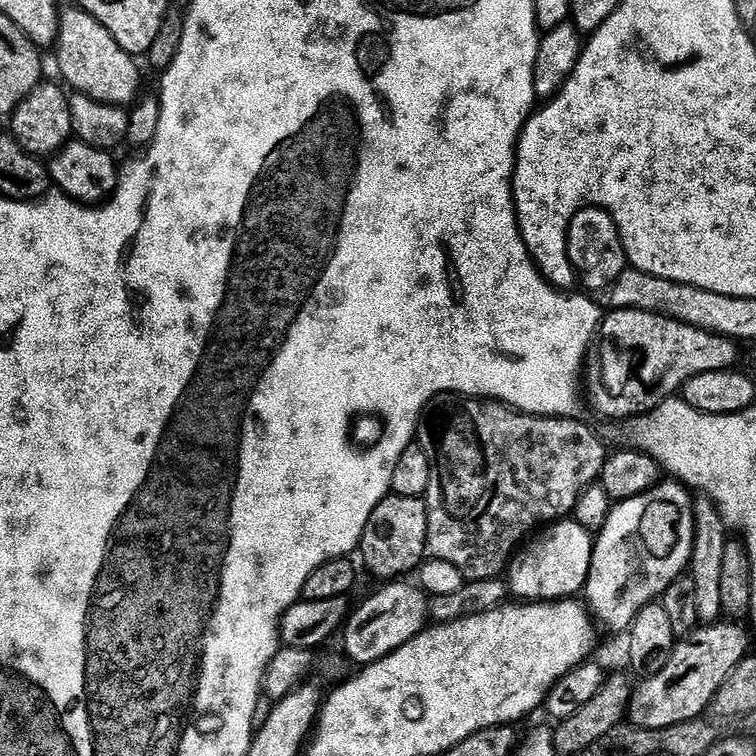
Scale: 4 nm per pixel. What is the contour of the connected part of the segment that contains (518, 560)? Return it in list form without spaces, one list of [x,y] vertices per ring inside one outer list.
[[[574,518],[547,525],[513,555],[506,572],[511,595],[524,602],[547,602],[567,600],[583,593],[592,565],[593,543],[593,533],[587,532]]]

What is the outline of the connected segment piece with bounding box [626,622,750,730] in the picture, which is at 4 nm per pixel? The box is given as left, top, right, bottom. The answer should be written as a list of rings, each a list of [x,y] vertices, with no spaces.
[[[717,622],[707,626],[697,627],[692,640],[681,639],[676,649],[670,654],[670,662],[662,666],[658,674],[639,681],[640,685],[631,689],[631,699],[628,702],[626,720],[629,725],[650,730],[662,730],[664,727],[678,726],[679,723],[699,721],[703,712],[707,713],[712,707],[712,699],[718,694],[722,682],[731,674],[740,663],[749,655],[748,636],[737,623]]]

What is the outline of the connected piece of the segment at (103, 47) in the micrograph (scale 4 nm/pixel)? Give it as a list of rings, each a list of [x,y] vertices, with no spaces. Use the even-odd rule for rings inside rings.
[[[68,10],[61,15],[54,52],[57,62],[60,63],[60,72],[64,75],[63,83],[79,95],[115,106],[128,106],[137,99],[136,91],[140,88],[137,61],[124,52],[122,46],[118,46],[118,42],[114,42],[111,34],[90,13]]]

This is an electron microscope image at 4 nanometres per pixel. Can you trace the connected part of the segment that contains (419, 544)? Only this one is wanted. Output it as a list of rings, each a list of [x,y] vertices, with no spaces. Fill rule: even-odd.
[[[389,494],[370,514],[366,530],[360,539],[358,556],[380,579],[380,582],[396,582],[407,572],[415,573],[426,559],[428,551],[428,505],[421,498],[406,498]]]

